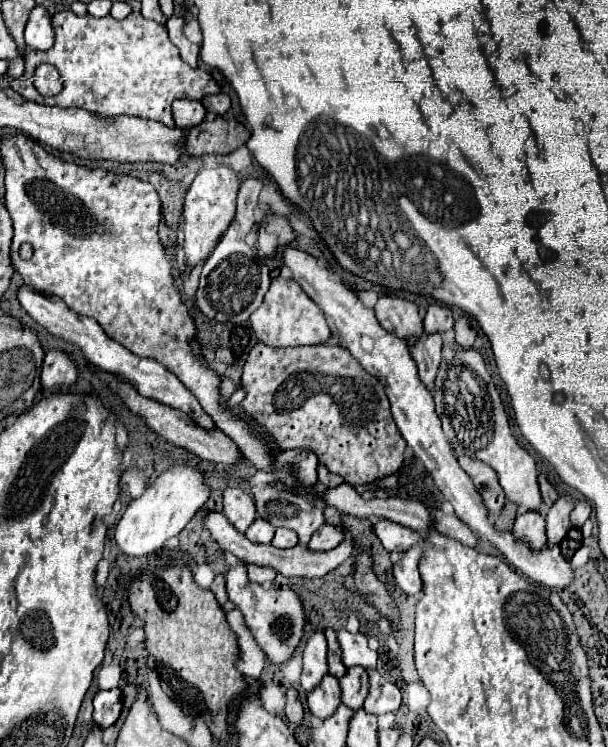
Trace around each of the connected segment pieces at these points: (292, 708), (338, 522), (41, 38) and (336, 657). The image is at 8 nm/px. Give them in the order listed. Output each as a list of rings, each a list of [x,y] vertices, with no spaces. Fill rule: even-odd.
[[[288,688],[286,690],[286,718],[292,722],[292,724],[300,724],[302,722],[302,716],[304,716],[304,710],[302,710],[302,702],[298,700],[298,690],[296,688]]]
[[[324,504],[322,512],[324,512],[324,524],[334,524],[334,526],[344,528],[344,524],[342,524],[342,516],[340,516],[340,512],[338,512],[336,508],[332,508],[332,506],[326,506],[326,504]]]
[[[36,6],[30,12],[28,16],[28,22],[26,22],[26,32],[24,32],[24,38],[26,38],[26,44],[36,48],[36,50],[48,50],[54,43],[54,30],[52,28],[52,16],[45,8],[38,8],[42,6]]]
[[[332,628],[326,630],[326,640],[328,640],[328,672],[336,678],[344,676],[344,670],[346,666],[342,664],[342,658],[340,658],[340,644],[336,640],[336,632]]]

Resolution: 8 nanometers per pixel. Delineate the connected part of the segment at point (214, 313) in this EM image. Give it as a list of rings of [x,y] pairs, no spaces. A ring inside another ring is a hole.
[[[246,178],[240,186],[238,192],[238,206],[236,206],[236,222],[238,228],[228,228],[220,244],[216,246],[216,252],[210,256],[206,262],[202,276],[200,276],[200,286],[196,292],[198,298],[198,308],[206,316],[206,320],[218,320],[218,322],[246,322],[250,314],[262,304],[264,294],[268,292],[270,286],[270,268],[266,266],[266,260],[256,254],[254,248],[246,244],[246,234],[254,226],[254,208],[258,204],[258,194],[262,190],[262,180],[260,178]]]

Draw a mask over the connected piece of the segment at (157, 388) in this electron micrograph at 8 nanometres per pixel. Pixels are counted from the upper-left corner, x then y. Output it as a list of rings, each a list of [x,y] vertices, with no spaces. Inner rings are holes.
[[[20,284],[18,286],[18,302],[22,304],[22,308],[38,322],[42,324],[48,332],[52,332],[54,336],[60,336],[68,342],[74,342],[80,346],[80,350],[86,354],[86,358],[106,370],[106,372],[112,372],[112,374],[120,374],[124,378],[128,378],[136,390],[142,394],[142,396],[148,396],[148,398],[154,398],[166,406],[172,406],[176,410],[182,410],[184,414],[188,414],[192,420],[196,420],[200,426],[204,426],[206,430],[210,428],[216,428],[216,424],[212,422],[212,418],[202,410],[198,398],[176,378],[176,374],[172,374],[166,366],[162,366],[160,362],[156,362],[154,358],[140,358],[136,354],[132,354],[130,350],[126,350],[122,344],[118,344],[116,340],[112,340],[102,328],[100,324],[94,320],[94,318],[88,318],[88,316],[82,316],[82,314],[76,314],[72,312],[68,306],[64,306],[64,300],[62,298],[56,298],[56,296],[46,296],[42,292],[36,292],[32,290],[30,286],[26,284]]]

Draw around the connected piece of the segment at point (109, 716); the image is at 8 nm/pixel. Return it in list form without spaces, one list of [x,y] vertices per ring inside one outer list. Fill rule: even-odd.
[[[100,690],[94,696],[94,722],[100,728],[110,728],[122,712],[122,690]]]

